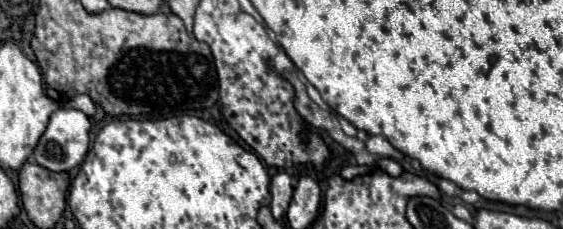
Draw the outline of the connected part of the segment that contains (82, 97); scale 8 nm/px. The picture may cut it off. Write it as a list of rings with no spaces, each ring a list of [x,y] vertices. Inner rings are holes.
[[[77,94],[77,96],[75,96],[67,106],[73,106],[73,108],[77,108],[77,110],[85,112],[87,116],[93,116],[93,114],[95,114],[95,110],[97,110],[95,102],[91,102],[91,98],[89,98],[87,94]]]

